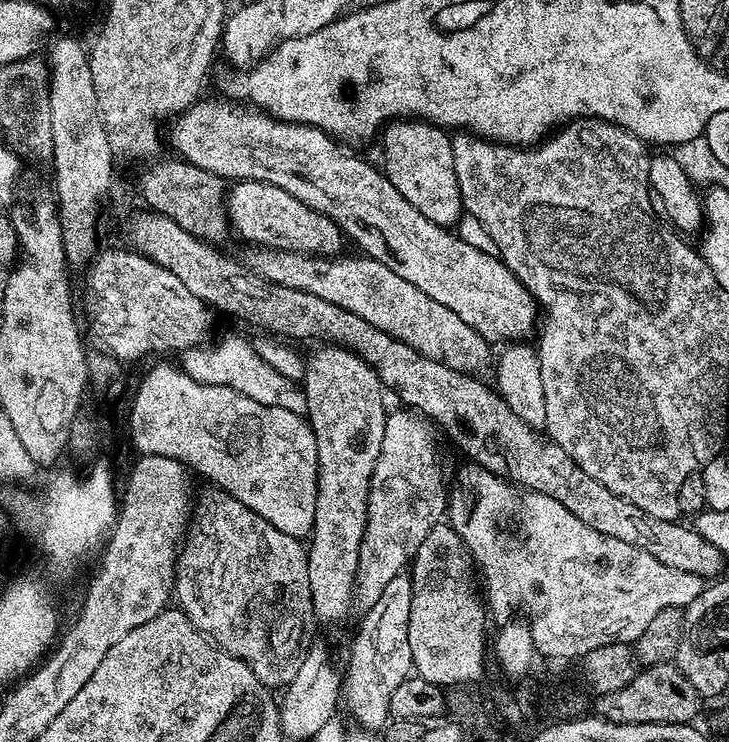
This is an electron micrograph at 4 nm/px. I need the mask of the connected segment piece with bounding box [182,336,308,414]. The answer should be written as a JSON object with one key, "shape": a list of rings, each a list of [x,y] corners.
{"shape":[[[228,336],[221,344],[216,344],[213,348],[208,347],[189,348],[183,353],[182,367],[186,374],[190,374],[190,378],[201,380],[203,384],[228,386],[246,394],[246,398],[259,404],[278,406],[301,414],[307,413],[303,387],[297,381],[284,377],[274,366],[264,361],[251,343],[248,345],[236,336]]]}

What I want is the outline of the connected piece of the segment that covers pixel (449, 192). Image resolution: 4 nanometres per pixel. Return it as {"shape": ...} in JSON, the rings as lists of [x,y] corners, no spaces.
{"shape":[[[401,118],[389,123],[383,129],[384,164],[382,171],[388,181],[418,210],[426,214],[430,222],[451,229],[459,225],[464,212],[462,194],[458,188],[458,174],[454,172],[454,154],[452,136],[436,124],[427,124],[425,120]]]}

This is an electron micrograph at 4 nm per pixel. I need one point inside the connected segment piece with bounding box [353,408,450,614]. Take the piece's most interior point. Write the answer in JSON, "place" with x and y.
{"place":[408,497]}

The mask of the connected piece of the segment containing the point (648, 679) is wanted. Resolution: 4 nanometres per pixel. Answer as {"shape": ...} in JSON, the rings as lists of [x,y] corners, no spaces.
{"shape":[[[675,663],[653,664],[637,671],[636,676],[622,690],[614,690],[610,694],[596,696],[594,700],[595,715],[601,716],[615,724],[692,724],[700,712],[702,698],[690,682],[677,670]]]}

